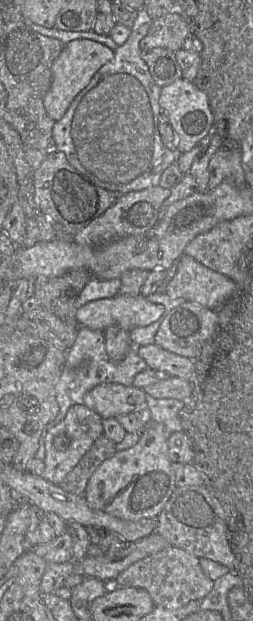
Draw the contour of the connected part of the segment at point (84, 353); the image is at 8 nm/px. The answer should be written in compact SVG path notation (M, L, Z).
M79 326L74 344L66 351L66 361L63 372L55 388L59 412L54 419L50 420L44 426L35 458L42 461L44 460L46 455L45 437L48 431L65 418L66 413L71 406L84 404L84 395L88 391L101 383L119 383L125 386L131 386L134 377L139 372L148 368L146 362L139 356L137 347L133 344L131 344L130 351L120 362L113 362L106 352L104 332L91 330L85 326Z

